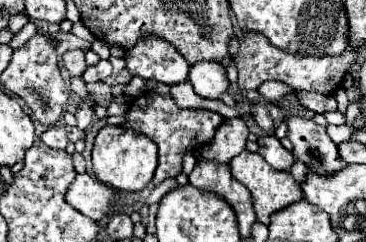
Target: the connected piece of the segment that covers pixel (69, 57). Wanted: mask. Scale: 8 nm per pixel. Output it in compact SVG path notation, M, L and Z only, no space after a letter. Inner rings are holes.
M72 49L62 55L62 67L70 73L70 77L82 77L82 73L88 69L84 61L84 51L82 49Z

